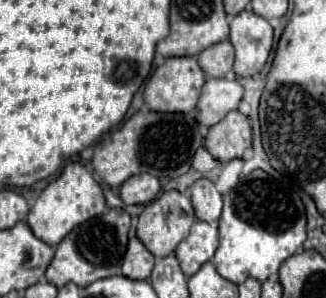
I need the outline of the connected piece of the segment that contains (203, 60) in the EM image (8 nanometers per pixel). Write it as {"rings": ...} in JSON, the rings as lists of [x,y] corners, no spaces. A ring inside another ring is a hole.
{"rings":[[[223,40],[205,48],[197,56],[197,62],[201,64],[207,78],[223,78],[233,70],[233,56],[235,56],[233,44],[229,40]]]}

